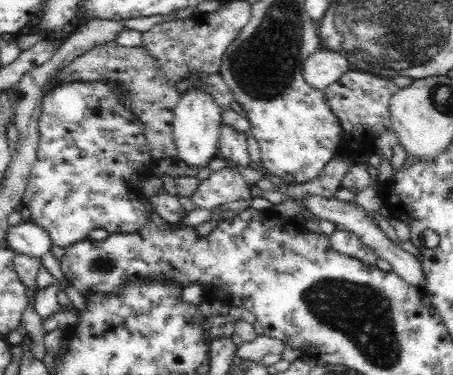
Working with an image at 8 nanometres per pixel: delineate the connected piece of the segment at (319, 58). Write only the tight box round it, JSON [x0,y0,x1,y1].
[302,48,351,91]

